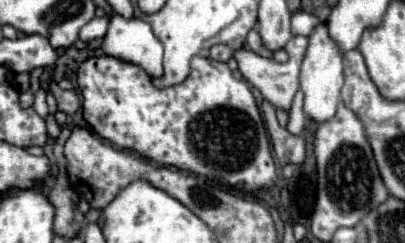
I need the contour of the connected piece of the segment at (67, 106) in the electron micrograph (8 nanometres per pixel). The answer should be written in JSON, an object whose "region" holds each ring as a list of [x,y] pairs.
{"region":[[[51,89],[51,91],[55,95],[55,99],[57,99],[59,111],[71,115],[71,113],[75,113],[79,109],[79,97],[77,97],[75,91],[63,91],[63,89]]]}

